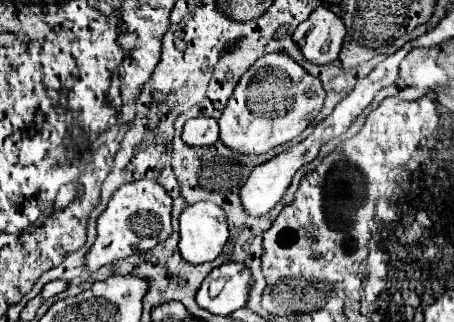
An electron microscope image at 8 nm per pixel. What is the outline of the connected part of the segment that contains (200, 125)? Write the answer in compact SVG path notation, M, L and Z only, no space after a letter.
M190 118L184 124L182 140L188 146L210 146L218 140L218 122L214 118Z

